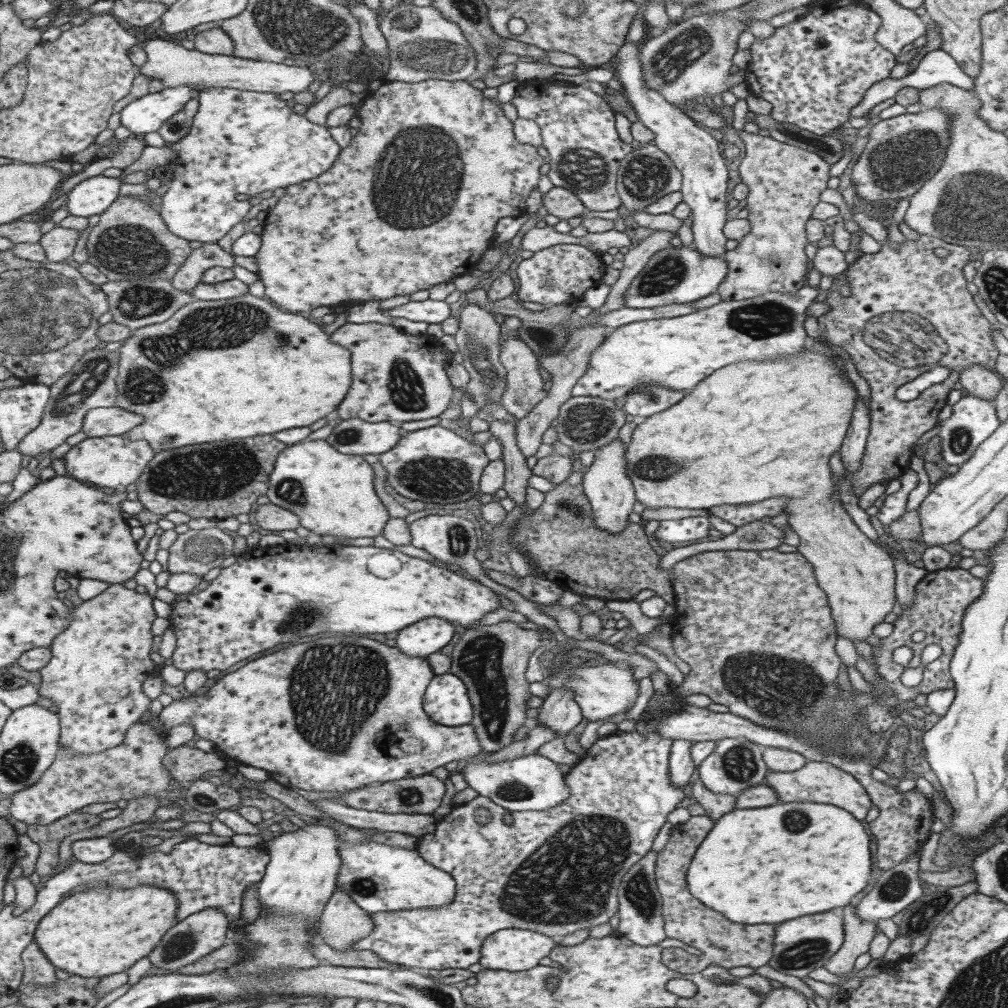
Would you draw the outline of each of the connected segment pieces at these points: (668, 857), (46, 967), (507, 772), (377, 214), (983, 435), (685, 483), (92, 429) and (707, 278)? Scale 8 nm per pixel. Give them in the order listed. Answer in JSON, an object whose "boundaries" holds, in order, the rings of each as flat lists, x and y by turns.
{"boundaries":[[[708,815,691,816,683,824,674,825,672,834,662,851,657,853,655,881,661,894,661,911,668,938,676,938,708,954,710,962,724,968,750,966,758,968,768,964,773,953,775,928,772,924,738,924,728,920,720,912,702,904,687,885,687,870,696,848,712,830,714,821]],[[33,940,24,952,21,954,24,965,24,974,21,982,28,984,43,984,44,986,53,986,57,981,56,968,45,957,40,947]],[[537,753,501,762,479,759,477,762,469,763,460,773,480,796,489,798,509,811,549,810,562,804,571,795,565,774,558,767,558,763]],[[437,79,424,80,416,83,383,81,377,90,369,91,368,95,366,95,366,98,359,106,357,117,360,120,358,134,352,138,350,145,341,150,335,163,326,172,318,175,315,179,288,186,286,188,286,195,279,199,274,208,265,213,267,218,262,224,264,230,261,233,261,247,255,254,259,268,257,275,265,286,265,298,276,304,280,309,292,313,310,312,311,310,314,310,314,308,318,308,318,306,330,306,338,309,340,306,349,307,349,305,366,302,368,300,386,300,387,298,398,295,409,296,409,294,414,294,414,292,418,292,418,290,429,290,431,287,436,286,436,284,442,284,442,282,448,282,457,276,469,274,475,270,477,262,483,257,487,250,492,248,492,242,494,242,494,230,496,229,498,221,505,217,520,217,526,213,526,199,530,196,530,193,538,187,541,177,540,168,542,168,542,164,547,161,538,154,538,148,530,144,522,144,516,141,516,136,513,133,513,123,506,118,500,104,495,100,488,100,488,98,485,98,483,92,478,90,478,88,473,88,468,81,451,82,448,80]],[[964,393,962,398,952,405,952,415,939,422,940,431,937,435,941,438,943,463,958,466,964,464,999,424,994,402]],[[810,346,806,350,802,350,800,354,794,354,794,356,778,356,778,358,772,358,772,360,742,361,729,364,701,380,693,389,688,390,674,406,638,420,638,426,632,433,631,442,627,447,627,456,625,456,627,458,627,475,633,482,635,496,646,508,654,509,669,506,670,508,698,508,698,510,702,508,704,510,723,504,733,504,734,506,755,504,769,498,775,498,775,496,787,496,789,498,789,501,785,504,785,512,788,513,787,524,800,537,797,552,800,552,806,557,808,563,812,564,818,587,824,590,829,602,837,635,849,638,852,642,853,640,865,640,872,635,874,627,884,622,885,617,892,612,891,610,897,601,896,572,892,557,858,529,840,501,831,499,831,496,835,493,835,482,828,462,830,462,830,456,841,449,842,440,846,436,855,411,856,401,857,390,854,383,845,379,841,368,832,358,814,352]],[[117,406,93,408,83,418,81,430,90,438,120,436,139,426,142,421,143,416]],[[669,244,665,250,658,250,645,264,640,274,631,280,623,294,628,308,654,308,667,304,684,304,700,300,717,288,728,272,724,256,701,254,691,247,676,247]]]}

